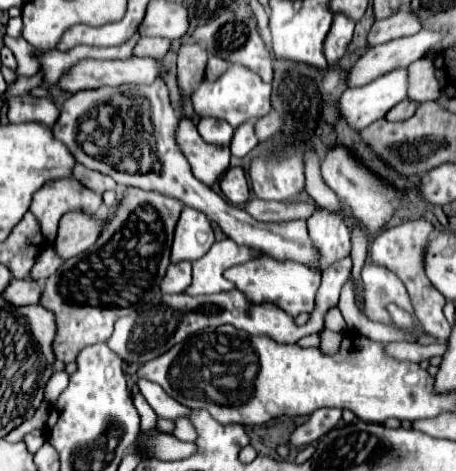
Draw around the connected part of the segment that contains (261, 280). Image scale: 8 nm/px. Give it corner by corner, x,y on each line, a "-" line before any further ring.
262,253
260,259
230,267
224,275
228,281
232,281
236,285
236,289
244,291
244,295
248,299
252,299
254,303
264,303
264,301
274,303
274,305
282,307
286,313
290,313
292,317
296,317
300,313
312,313
316,307
316,289
320,285
320,275
300,263
276,261

